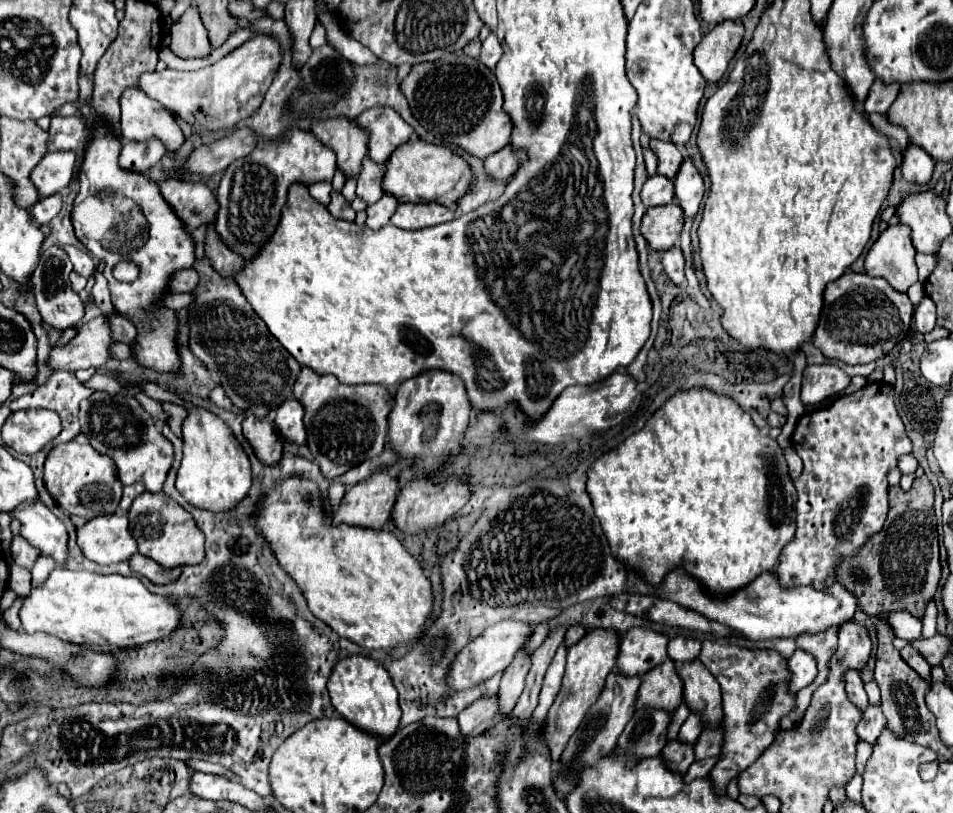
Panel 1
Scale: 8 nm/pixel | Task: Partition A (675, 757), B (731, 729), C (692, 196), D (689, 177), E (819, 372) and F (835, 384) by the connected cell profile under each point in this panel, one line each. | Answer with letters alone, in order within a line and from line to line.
A
B
C D
E F

